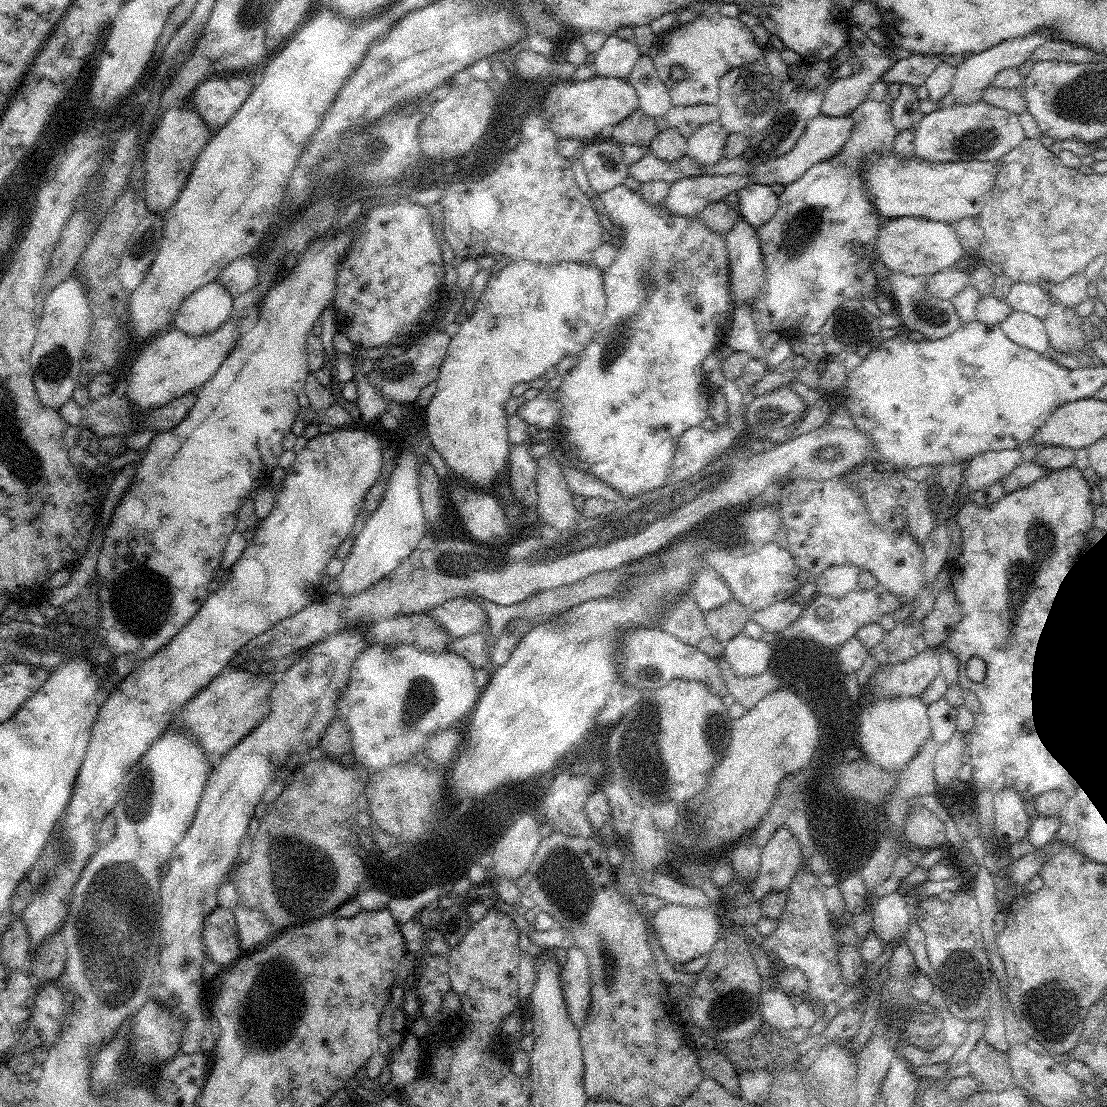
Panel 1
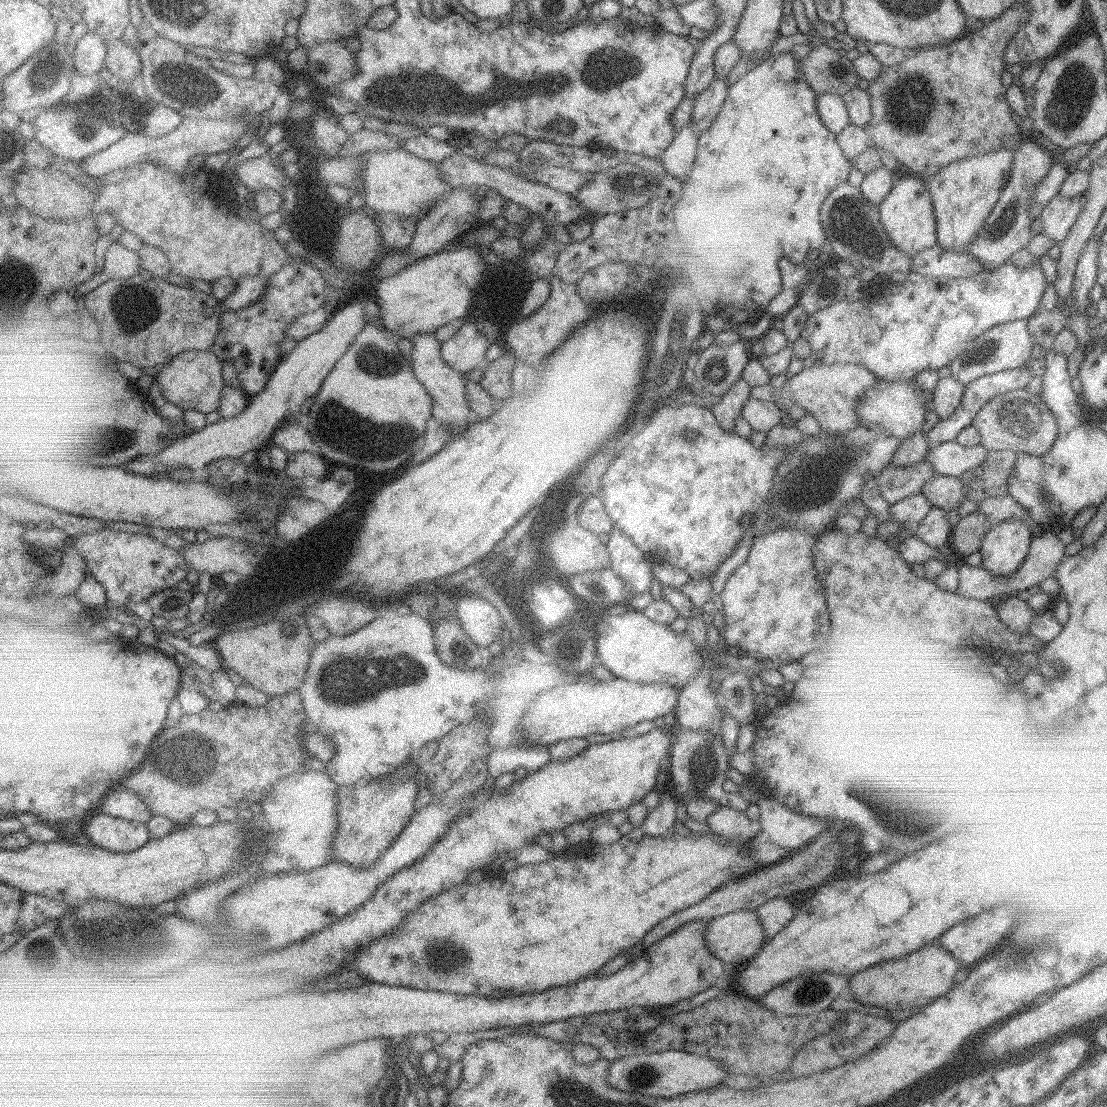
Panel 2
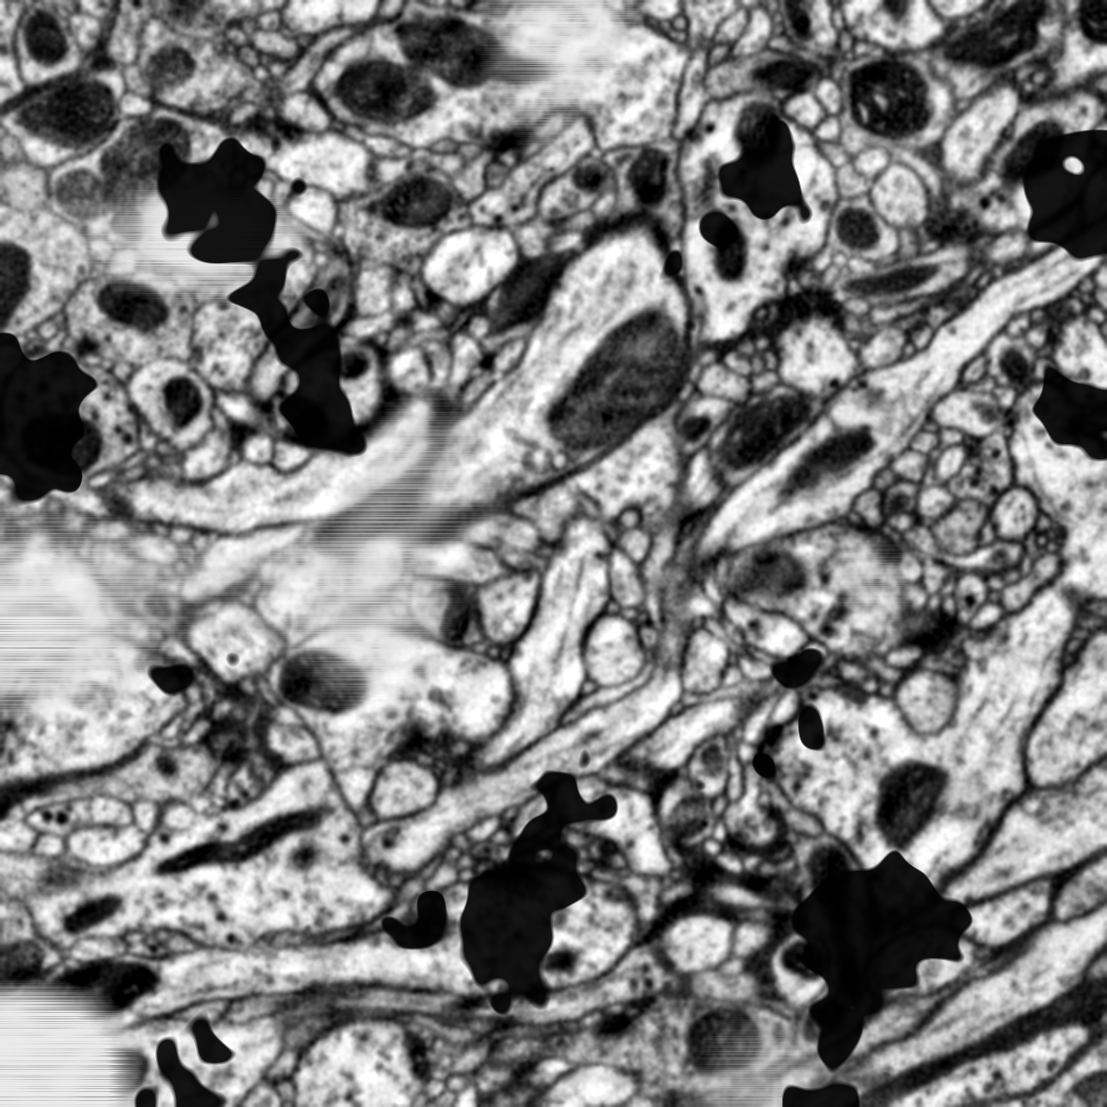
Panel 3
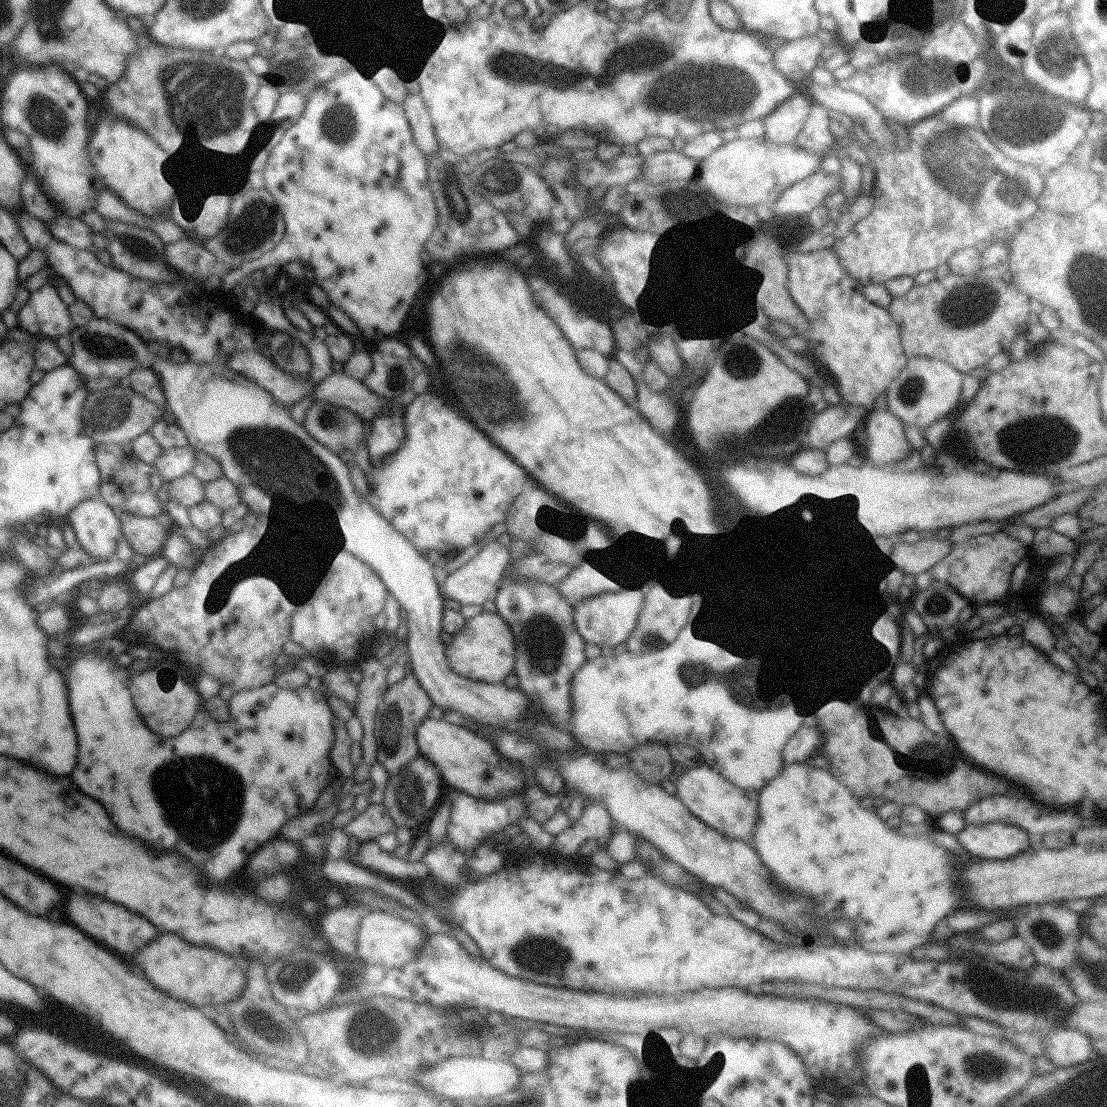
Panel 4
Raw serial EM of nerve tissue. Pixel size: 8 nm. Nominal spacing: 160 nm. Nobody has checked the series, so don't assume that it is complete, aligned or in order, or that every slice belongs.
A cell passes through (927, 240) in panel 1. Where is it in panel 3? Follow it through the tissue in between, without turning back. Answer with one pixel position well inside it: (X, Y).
(898, 194)

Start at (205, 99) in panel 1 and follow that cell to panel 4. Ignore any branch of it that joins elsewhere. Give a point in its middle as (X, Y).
(120, 930)

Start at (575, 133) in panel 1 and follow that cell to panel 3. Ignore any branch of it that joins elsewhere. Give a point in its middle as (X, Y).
(1014, 514)

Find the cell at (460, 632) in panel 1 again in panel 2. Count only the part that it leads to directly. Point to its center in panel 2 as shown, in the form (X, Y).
(482, 622)

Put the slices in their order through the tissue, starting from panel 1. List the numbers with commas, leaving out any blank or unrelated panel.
1, 2, 4, 3

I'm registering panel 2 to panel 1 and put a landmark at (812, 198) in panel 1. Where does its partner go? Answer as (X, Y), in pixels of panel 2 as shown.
(942, 346)

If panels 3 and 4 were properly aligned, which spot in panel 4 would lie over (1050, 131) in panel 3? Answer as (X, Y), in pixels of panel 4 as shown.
(56, 131)

